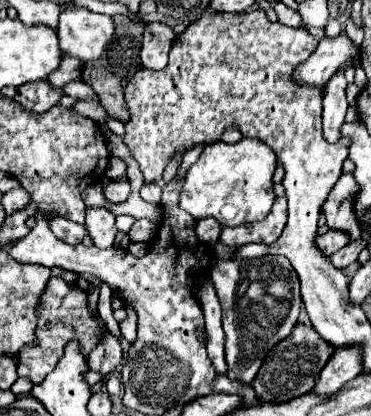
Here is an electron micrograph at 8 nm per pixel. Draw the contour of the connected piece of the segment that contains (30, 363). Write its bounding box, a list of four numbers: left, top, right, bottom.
[17,277,107,385]

